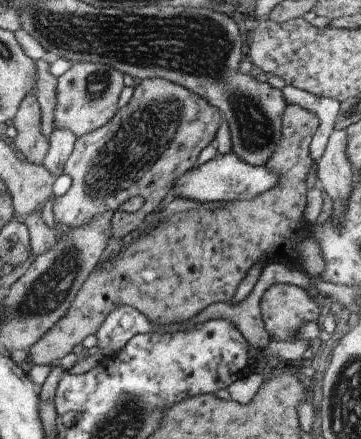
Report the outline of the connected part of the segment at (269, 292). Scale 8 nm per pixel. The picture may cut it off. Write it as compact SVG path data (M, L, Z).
M285 283L268 287L259 301L264 329L270 339L293 340L293 333L301 322L319 316L318 305L301 287Z

